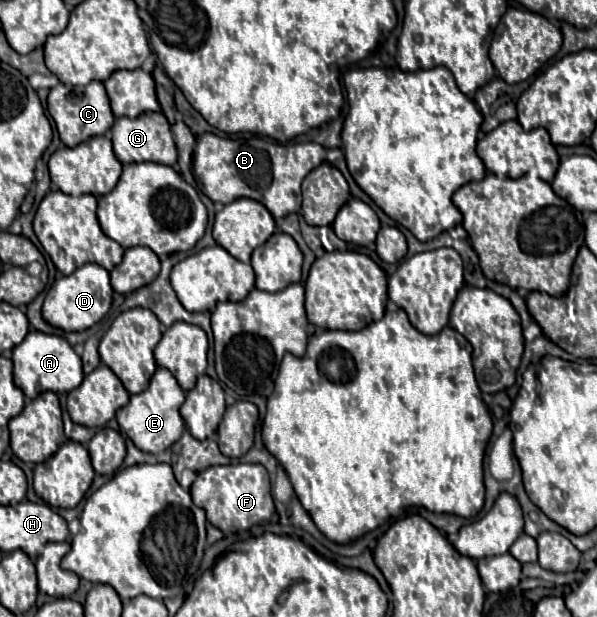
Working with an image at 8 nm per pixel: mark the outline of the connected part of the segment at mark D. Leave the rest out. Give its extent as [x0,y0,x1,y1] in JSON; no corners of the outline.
[42,264,112,332]

